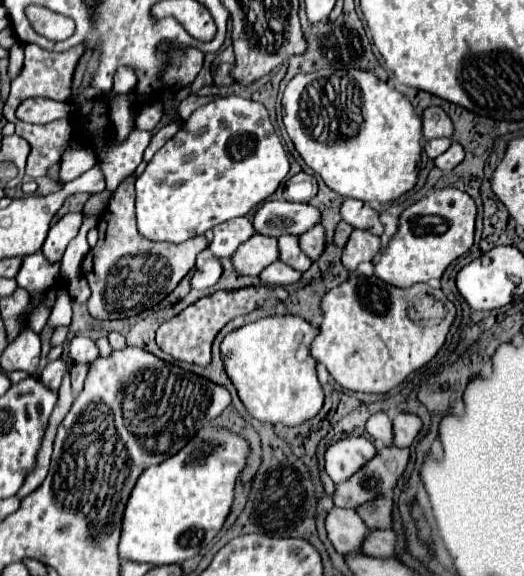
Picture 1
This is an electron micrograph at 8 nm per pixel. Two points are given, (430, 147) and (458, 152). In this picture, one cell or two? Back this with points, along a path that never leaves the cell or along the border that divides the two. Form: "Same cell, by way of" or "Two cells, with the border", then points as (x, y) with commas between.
Two cells, with the border (434, 160), (436, 160), (436, 157), (442, 155), (442, 153), (445, 153), (450, 148), (450, 145), (452, 145), (453, 142)

